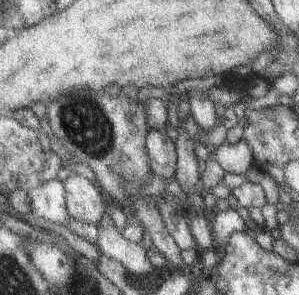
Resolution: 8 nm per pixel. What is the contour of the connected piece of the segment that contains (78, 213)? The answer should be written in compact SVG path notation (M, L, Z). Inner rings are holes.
M70 172L62 184L67 215L81 223L97 225L106 199L96 185L76 172Z

